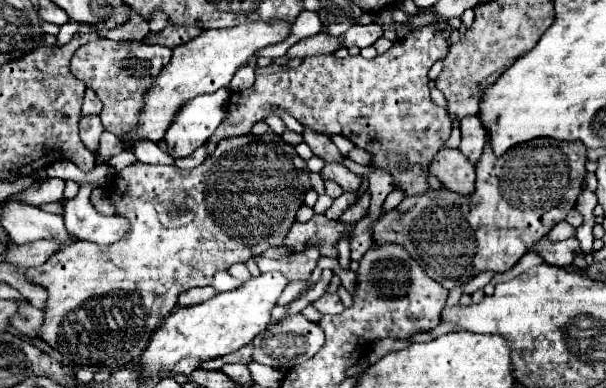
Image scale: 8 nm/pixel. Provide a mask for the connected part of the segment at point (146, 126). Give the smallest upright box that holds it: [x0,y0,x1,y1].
[122,21,292,149]

